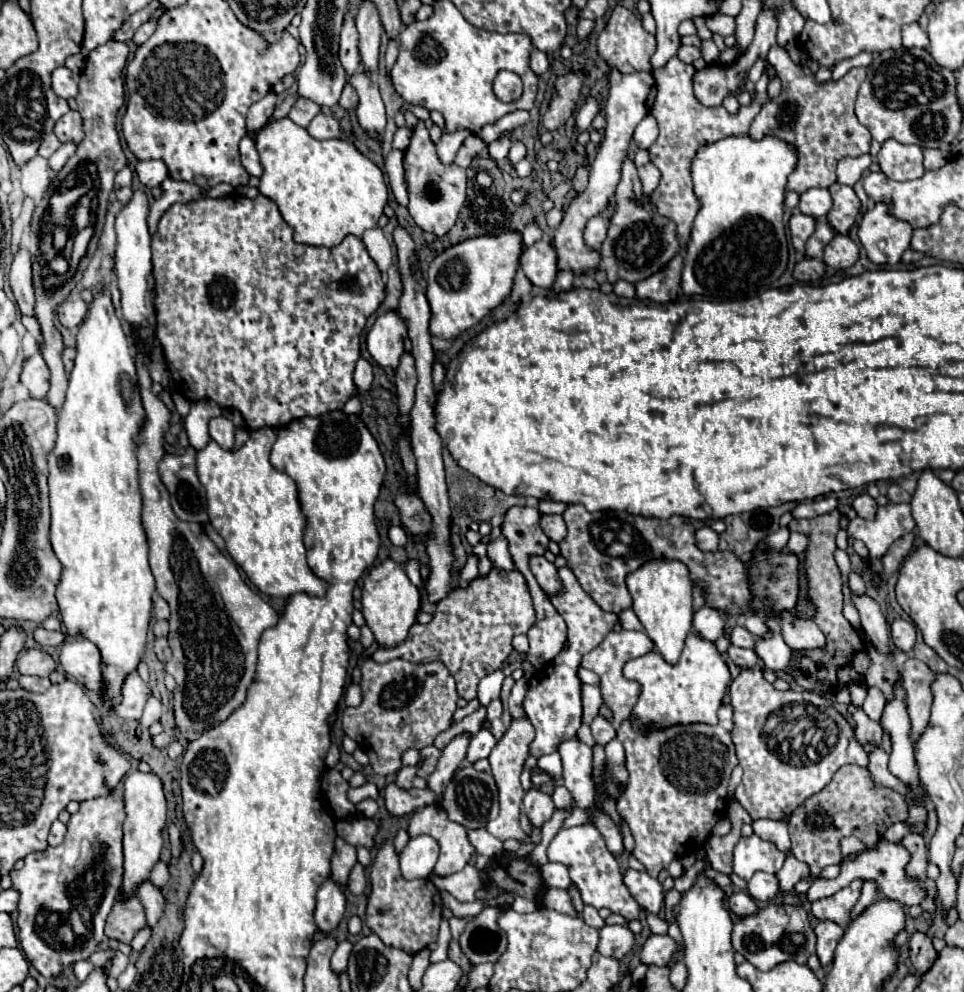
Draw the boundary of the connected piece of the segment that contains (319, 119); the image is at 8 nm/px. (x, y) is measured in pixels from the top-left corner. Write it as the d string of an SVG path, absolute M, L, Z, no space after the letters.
M317 114L317 116L309 122L307 132L309 132L313 138L317 138L317 140L329 140L329 138L341 138L341 136L343 136L339 122L337 122L333 116L327 116L327 114Z

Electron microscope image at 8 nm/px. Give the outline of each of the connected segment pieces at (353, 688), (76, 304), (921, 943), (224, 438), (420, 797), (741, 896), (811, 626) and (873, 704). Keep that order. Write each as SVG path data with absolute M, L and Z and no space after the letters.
M351 684L347 688L343 702L345 702L345 706L359 706L361 704L361 688L359 688L359 684Z
M73 298L73 300L65 300L61 304L61 310L57 312L57 318L63 326L67 328L77 328L85 316L87 316L87 304L81 298Z
M921 932L913 934L909 940L909 956L911 956L911 962L917 972L921 972L921 974L927 972L937 958L937 952L931 944L931 938L927 938Z
M217 416L209 422L209 432L211 438L223 448L223 450L231 450L235 444L235 426L231 420L227 420L225 416Z
M395 782L385 788L385 806L393 816L411 814L415 808L435 804L437 800L439 800L437 794L431 790L417 790L417 788L403 790Z
M737 892L729 898L729 908L731 912L735 912L737 916L753 916L757 914L759 906L755 904L755 900L747 894L747 892Z
M783 614L783 640L793 650L813 650L813 648L825 648L825 634L819 630L819 626L813 620L795 618L791 614Z
M871 686L871 688L867 690L867 698L865 698L865 704L863 704L865 714L867 714L871 720L877 720L877 722L879 722L883 706L885 706L885 696L883 696L883 692L881 692L879 688Z

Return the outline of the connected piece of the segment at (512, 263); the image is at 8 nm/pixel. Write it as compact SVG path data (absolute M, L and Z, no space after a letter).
M507 230L499 236L467 238L437 254L427 270L431 334L443 340L453 340L463 330L475 326L493 308L497 308L511 294L521 254L523 254L523 240L519 230Z

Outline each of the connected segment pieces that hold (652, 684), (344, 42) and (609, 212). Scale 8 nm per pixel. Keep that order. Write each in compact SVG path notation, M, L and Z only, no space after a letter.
M695 632L687 636L683 654L677 664L667 664L661 654L647 652L639 658L629 660L623 666L623 674L629 680L637 680L643 688L639 702L633 708L633 716L639 718L635 726L673 726L681 722L717 724L717 710L723 704L723 696L727 694L727 686L731 682L729 668L715 644Z
M351 6L347 16L345 16L345 24L343 24L343 32L341 32L339 58L341 58L341 64L345 66L347 74L355 74L359 70L359 66L361 66L359 32L355 28L355 14L357 14L357 6Z
M611 200L607 210L603 210L597 218L591 218L587 228L585 228L585 242L589 248L593 250L599 250L601 248L601 242L605 240L605 234L607 234L607 226L609 226L609 218L613 216L613 206L615 202Z

